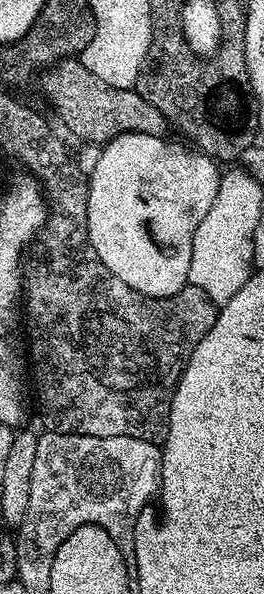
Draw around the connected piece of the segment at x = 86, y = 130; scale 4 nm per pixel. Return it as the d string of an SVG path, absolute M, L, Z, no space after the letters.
M80 59L60 60L52 68L44 69L39 79L41 79L41 88L45 91L45 96L49 99L54 114L65 123L65 128L71 135L78 136L78 141L104 146L119 134L134 132L135 134L165 136L170 131L169 123L163 118L163 114L159 114L159 110L155 110L155 106L151 106L147 98L140 96L133 88L107 86L107 82L95 78L95 74L91 74L91 70L87 70L87 66L83 66Z

